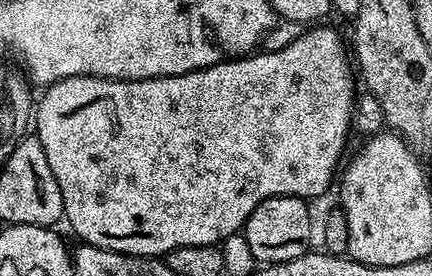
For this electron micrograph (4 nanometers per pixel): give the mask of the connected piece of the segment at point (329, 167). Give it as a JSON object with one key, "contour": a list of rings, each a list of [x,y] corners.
{"contour":[[[326,24],[303,29],[300,37],[292,40],[292,44],[288,44],[288,48],[283,50],[254,52],[247,57],[227,60],[196,72],[131,82],[126,82],[123,78],[72,76],[45,87],[41,91],[42,99],[39,102],[37,99],[36,102],[36,137],[40,144],[44,144],[44,156],[48,156],[52,176],[56,176],[56,184],[60,184],[65,221],[70,221],[71,228],[82,237],[81,241],[88,246],[133,254],[136,258],[164,256],[169,250],[181,246],[213,246],[225,242],[228,236],[239,233],[245,227],[251,212],[269,198],[293,196],[313,200],[320,197],[339,173],[340,163],[343,161],[342,149],[346,146],[346,137],[352,134],[356,105],[355,75],[352,73],[352,58],[348,53],[347,43],[346,46],[342,43],[341,36],[332,27],[322,25]]]}

